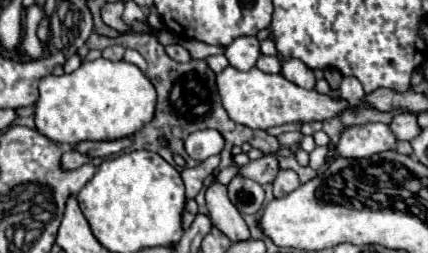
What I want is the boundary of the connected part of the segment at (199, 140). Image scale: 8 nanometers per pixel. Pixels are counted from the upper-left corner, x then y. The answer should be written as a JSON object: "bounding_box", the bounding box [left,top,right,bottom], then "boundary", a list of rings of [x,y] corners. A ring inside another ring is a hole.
{"bounding_box":[185,130,225,162],"boundary":[[[217,130],[193,132],[185,140],[187,154],[197,162],[203,162],[213,154],[221,154],[223,148],[225,148],[225,138]]]}

